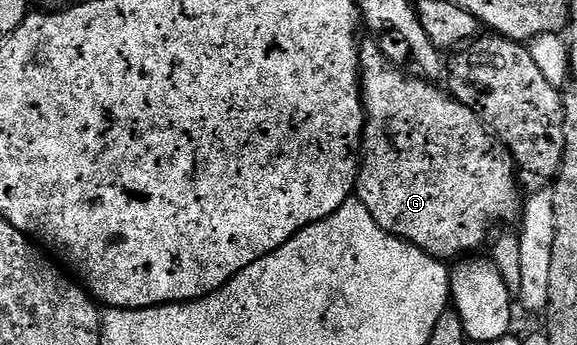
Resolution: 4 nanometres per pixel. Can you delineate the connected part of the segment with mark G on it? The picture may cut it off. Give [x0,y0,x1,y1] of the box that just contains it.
[355,42,522,259]

